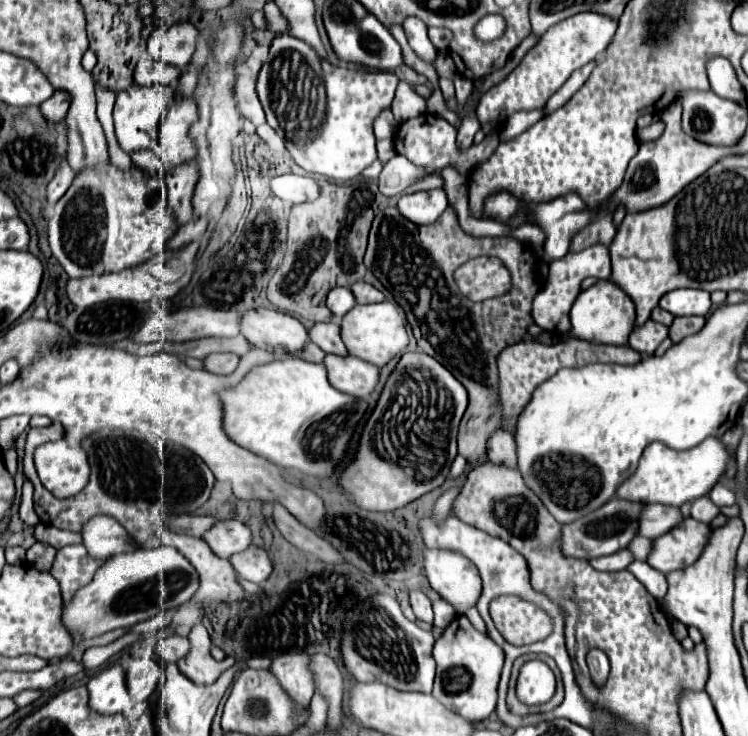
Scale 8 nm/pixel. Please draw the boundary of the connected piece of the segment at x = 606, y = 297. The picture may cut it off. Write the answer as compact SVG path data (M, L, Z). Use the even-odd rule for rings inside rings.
M597 281L593 287L579 293L571 307L571 329L569 335L591 343L627 345L629 331L635 327L635 303L629 295L613 281Z

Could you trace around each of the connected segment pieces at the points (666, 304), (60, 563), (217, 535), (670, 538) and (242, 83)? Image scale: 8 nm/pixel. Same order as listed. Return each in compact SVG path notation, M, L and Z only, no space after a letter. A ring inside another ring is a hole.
M677 289L663 295L659 307L673 315L707 315L711 311L711 299L703 289Z
M67 545L57 551L51 575L59 581L63 605L67 605L67 601L71 601L71 597L83 585L91 583L93 575L103 563L105 561L95 561L95 557L91 557L83 545Z
M237 519L217 521L203 539L211 547L211 551L223 559L229 559L235 553L245 551L251 545L251 531L245 523Z
M689 517L687 521L683 521L683 525L675 525L671 533L653 539L655 549L651 549L651 557L647 557L647 563L661 573L689 567L699 559L709 533L711 529L707 523Z
M237 73L235 97L239 99L239 107L241 107L245 117L249 117L255 125L265 123L265 113L263 113L263 107L259 103L259 97L255 93L255 81L251 77Z

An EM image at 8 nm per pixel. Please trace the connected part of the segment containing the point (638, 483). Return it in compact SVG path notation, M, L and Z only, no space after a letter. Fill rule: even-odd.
M707 437L701 445L687 451L675 451L655 441L643 451L637 471L617 489L617 497L639 503L683 505L687 501L695 501L707 495L719 481L719 477L725 473L727 465L729 465L729 453L717 437Z

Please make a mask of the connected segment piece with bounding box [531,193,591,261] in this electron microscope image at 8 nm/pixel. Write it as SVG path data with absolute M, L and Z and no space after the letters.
M575 193L557 197L549 203L541 203L531 211L535 215L537 225L547 235L545 241L547 261L561 259L569 249L571 237L591 221L589 209L579 197L575 197Z

